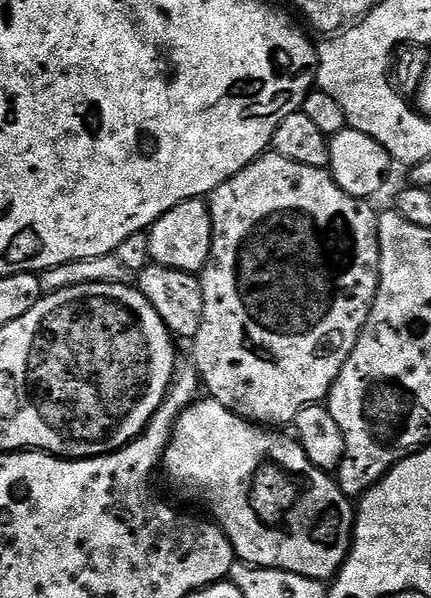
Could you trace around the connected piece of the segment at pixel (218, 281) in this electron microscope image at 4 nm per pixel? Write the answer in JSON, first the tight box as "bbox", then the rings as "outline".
{"bbox":[190,153,379,425],"outline":[[[274,153],[257,156],[252,163],[245,165],[245,169],[229,177],[229,181],[211,192],[209,206],[213,221],[213,245],[211,259],[201,272],[205,309],[201,317],[201,329],[197,329],[197,337],[190,344],[191,355],[195,358],[193,370],[206,394],[225,405],[225,409],[237,417],[260,425],[294,424],[301,409],[322,404],[326,400],[333,381],[337,381],[337,373],[341,373],[349,353],[353,353],[359,334],[371,315],[371,306],[379,288],[379,221],[376,208],[371,208],[370,202],[349,197],[349,193],[335,184],[330,170],[313,169],[313,165],[297,165],[297,161],[289,161]]]}

